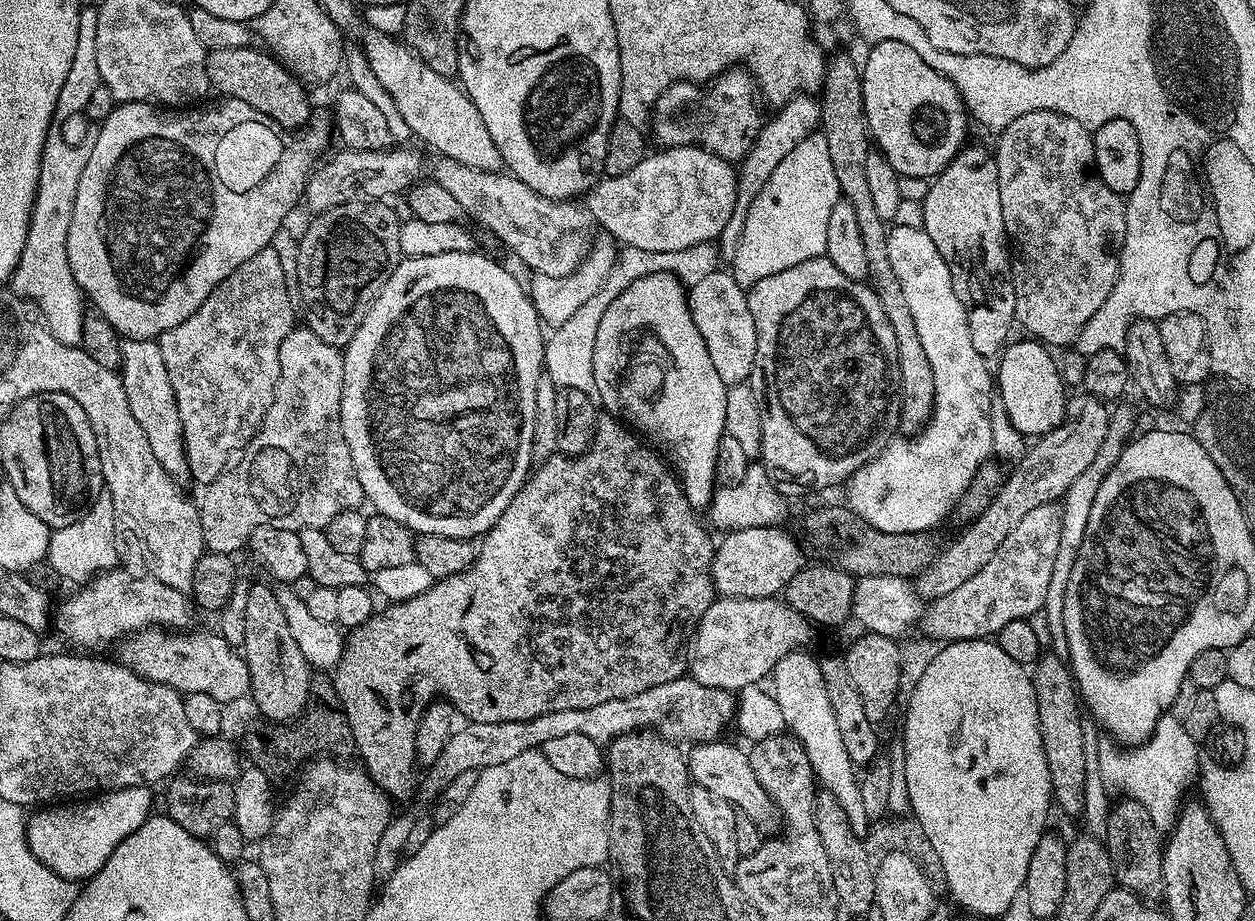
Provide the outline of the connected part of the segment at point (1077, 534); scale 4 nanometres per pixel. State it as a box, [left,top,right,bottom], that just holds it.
[1042,403,1136,657]

